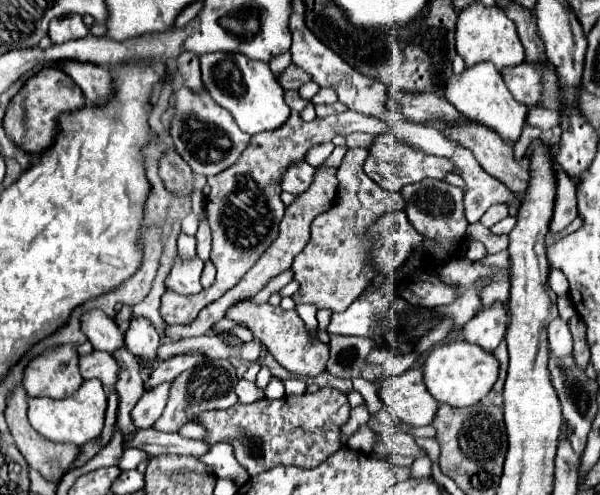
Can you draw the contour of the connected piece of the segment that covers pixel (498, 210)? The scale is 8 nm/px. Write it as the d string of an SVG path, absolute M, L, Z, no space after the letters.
M495 204L495 206L491 206L491 208L481 216L479 222L481 222L485 228L491 228L491 224L495 224L495 222L507 218L507 216L509 216L509 204Z

